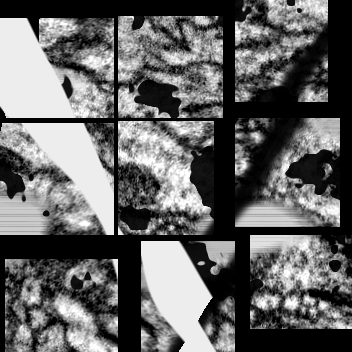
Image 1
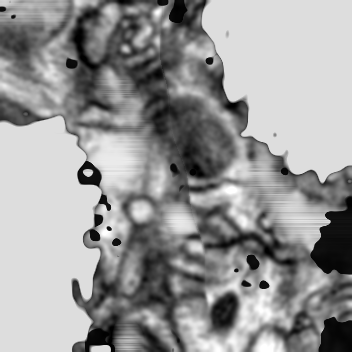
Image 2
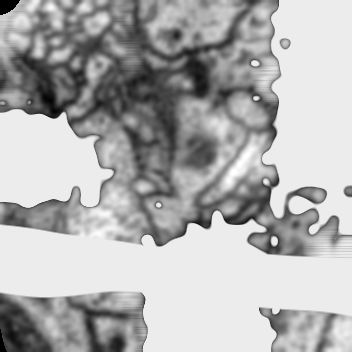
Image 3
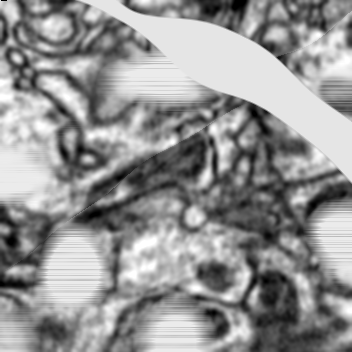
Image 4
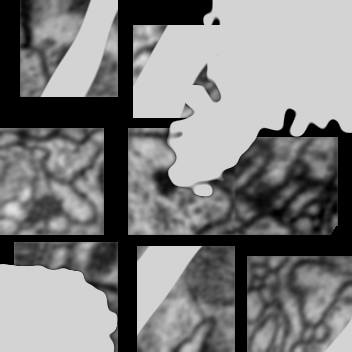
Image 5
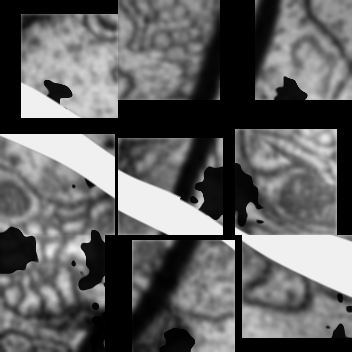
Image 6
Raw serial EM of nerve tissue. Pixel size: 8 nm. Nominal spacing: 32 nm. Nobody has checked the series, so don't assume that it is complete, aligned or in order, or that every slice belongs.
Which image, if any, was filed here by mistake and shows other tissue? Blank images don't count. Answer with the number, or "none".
1

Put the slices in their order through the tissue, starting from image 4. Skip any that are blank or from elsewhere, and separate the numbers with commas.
4, 2, 5, 3, 6

